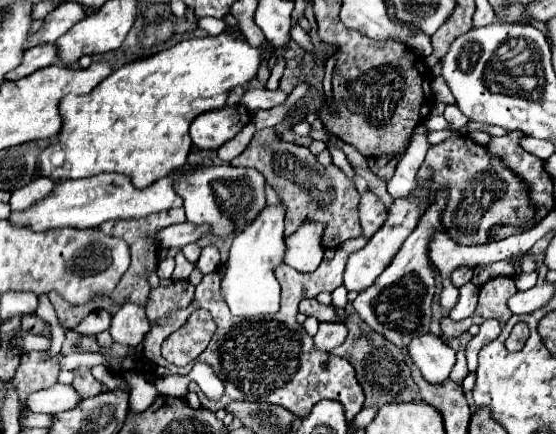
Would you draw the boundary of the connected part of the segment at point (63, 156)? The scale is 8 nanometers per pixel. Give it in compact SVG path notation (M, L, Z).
M229 27L219 35L179 41L177 45L155 55L125 63L103 79L91 93L67 95L61 99L63 129L59 133L59 141L49 145L37 159L41 175L59 183L67 179L91 177L101 171L117 171L129 175L135 187L147 187L149 183L173 173L185 165L191 151L189 125L193 119L209 109L223 109L233 87L247 85L257 77L267 53L271 53L271 45L267 49L253 47L239 27Z

